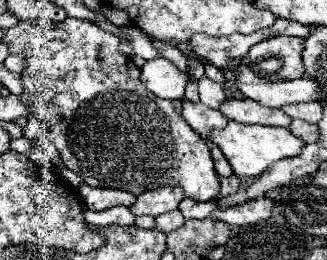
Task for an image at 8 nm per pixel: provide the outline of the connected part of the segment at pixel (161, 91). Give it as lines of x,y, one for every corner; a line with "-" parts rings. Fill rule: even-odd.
154,59
146,61
146,65
142,67
140,81
148,91
162,99
184,99
188,77
168,59

